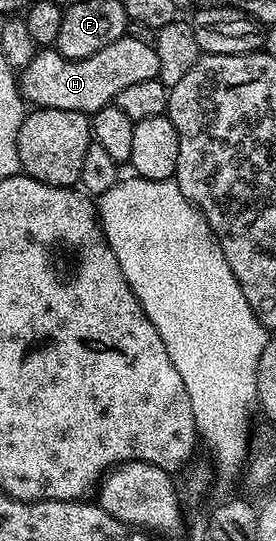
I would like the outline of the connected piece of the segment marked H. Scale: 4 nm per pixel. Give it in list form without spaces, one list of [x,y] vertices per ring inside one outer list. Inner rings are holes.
[[[126,34],[111,46],[103,46],[86,60],[68,60],[56,50],[41,50],[19,76],[22,96],[30,105],[55,110],[75,110],[92,114],[114,103],[117,95],[135,82],[156,80],[159,74],[159,54],[152,43]]]

